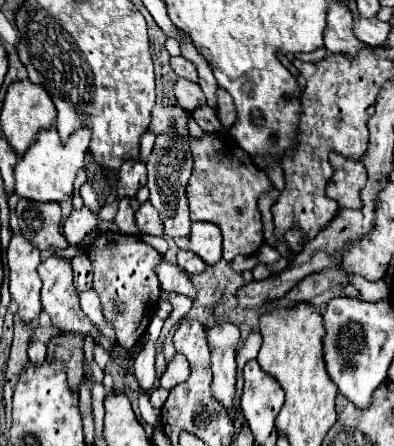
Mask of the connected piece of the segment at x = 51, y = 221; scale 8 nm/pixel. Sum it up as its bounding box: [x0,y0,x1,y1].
[16,200,68,250]

